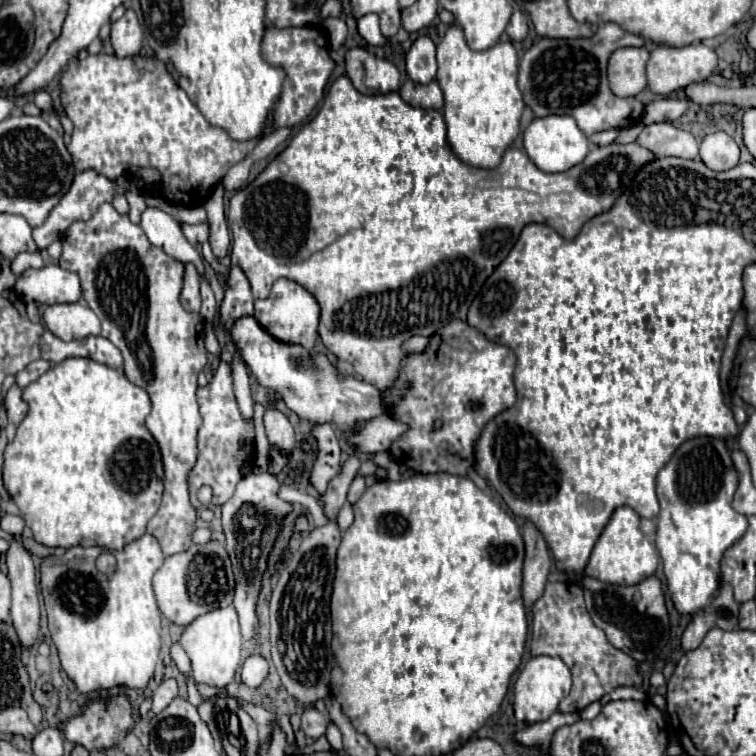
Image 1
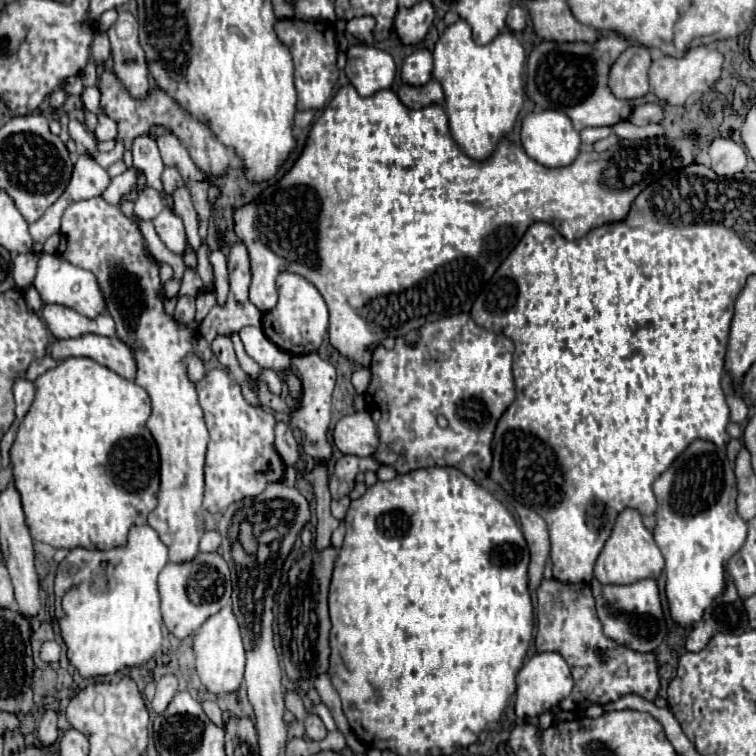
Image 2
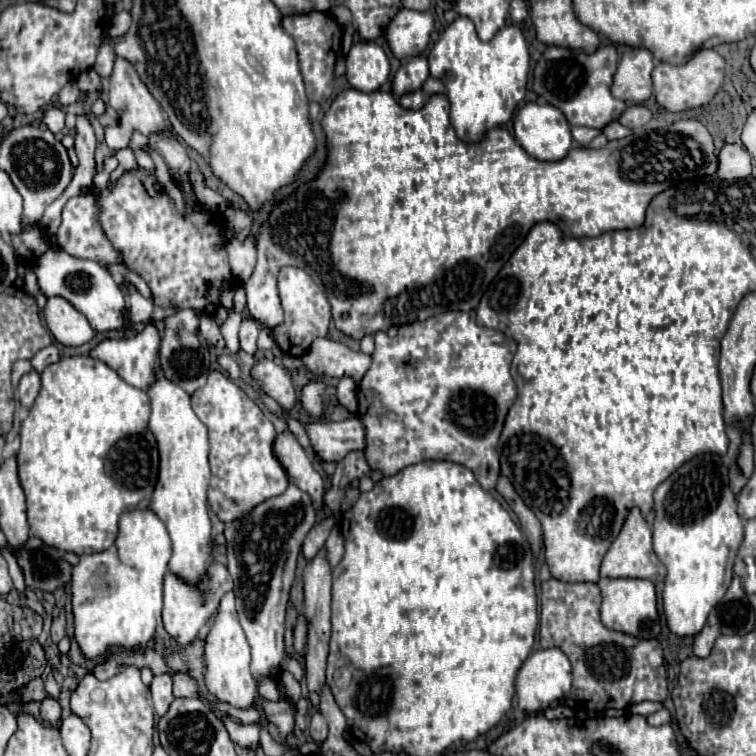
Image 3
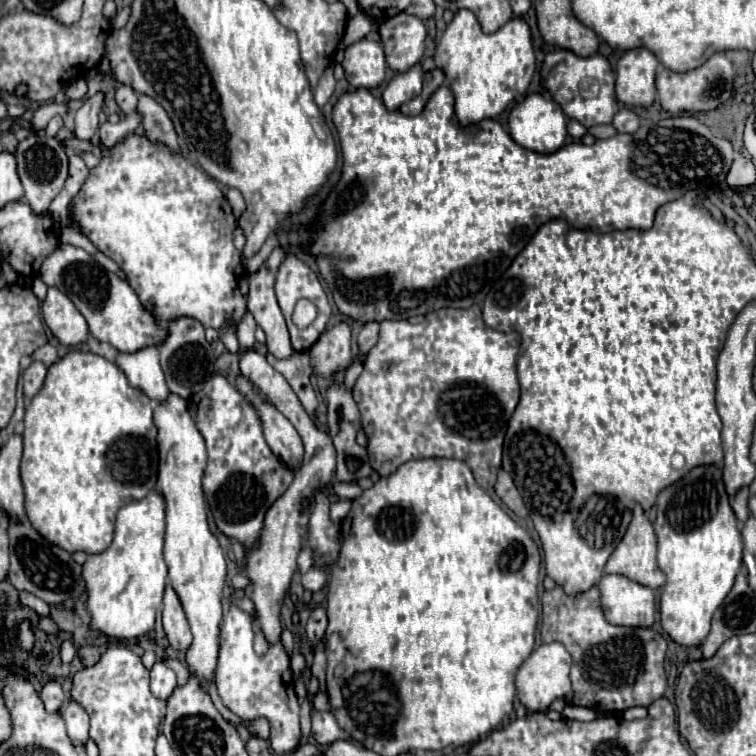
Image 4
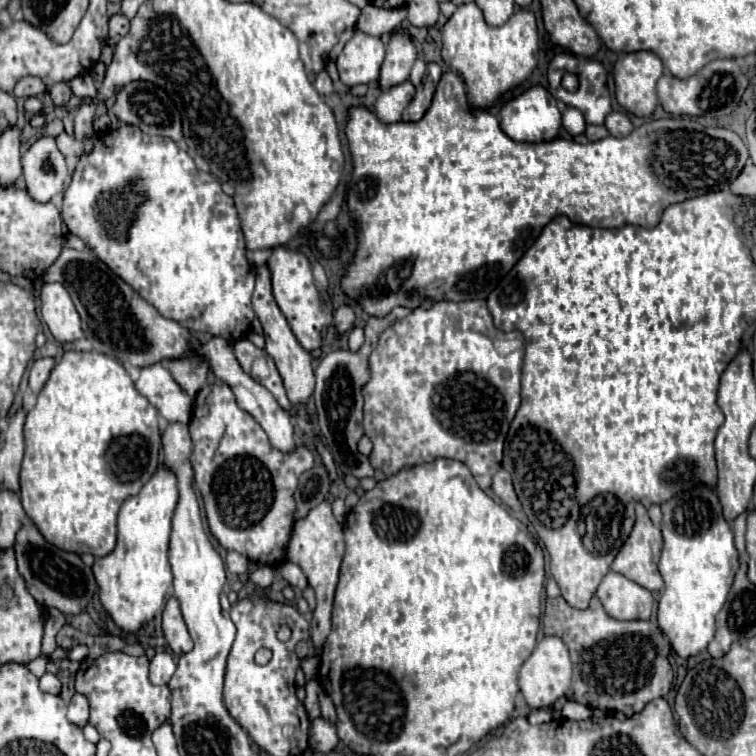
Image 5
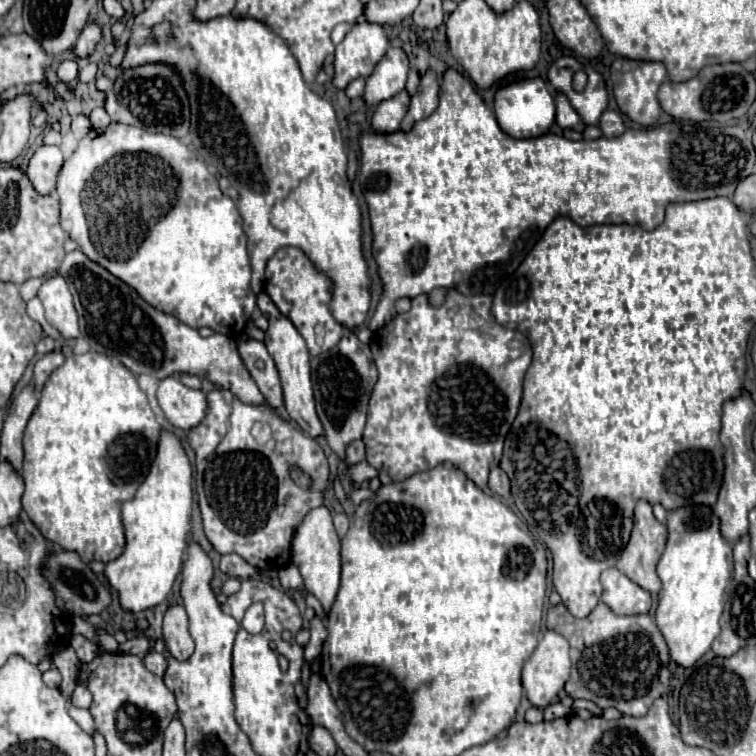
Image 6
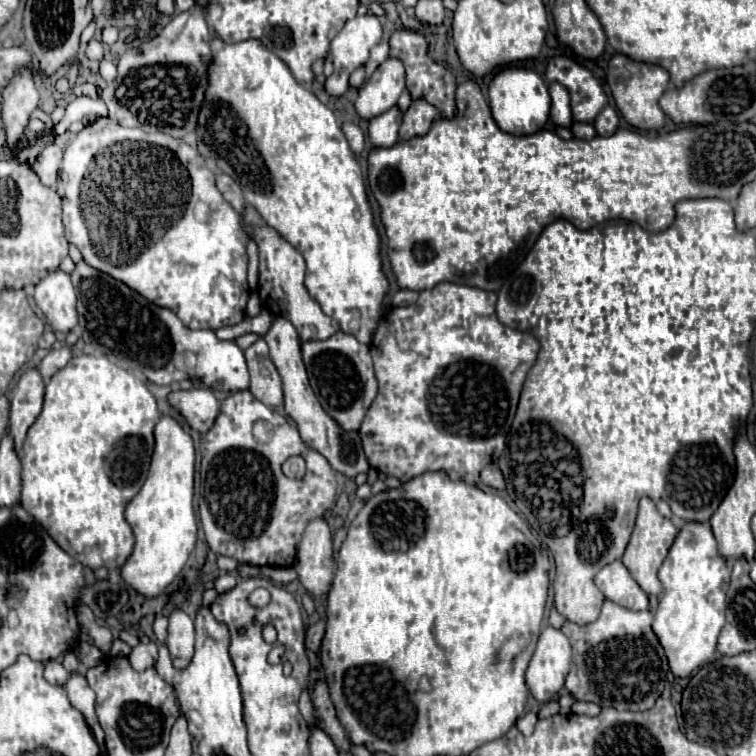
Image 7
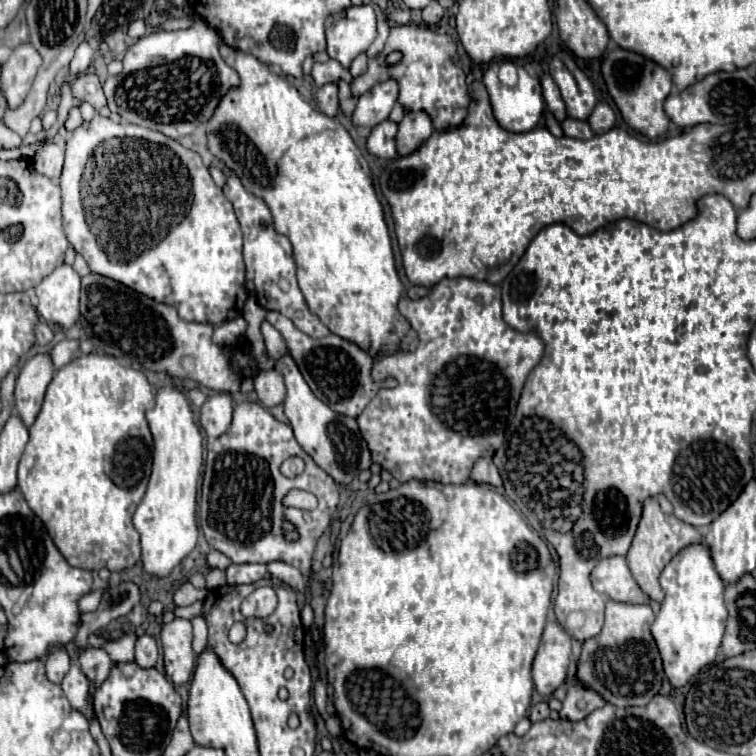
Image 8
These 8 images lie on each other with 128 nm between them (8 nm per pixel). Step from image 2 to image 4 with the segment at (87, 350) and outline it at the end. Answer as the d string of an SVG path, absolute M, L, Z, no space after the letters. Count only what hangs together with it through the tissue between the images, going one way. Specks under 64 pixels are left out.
M146 346L132 354L118 352L114 362L126 374L128 382L144 392L148 398L162 402L170 394L158 362L158 346Z

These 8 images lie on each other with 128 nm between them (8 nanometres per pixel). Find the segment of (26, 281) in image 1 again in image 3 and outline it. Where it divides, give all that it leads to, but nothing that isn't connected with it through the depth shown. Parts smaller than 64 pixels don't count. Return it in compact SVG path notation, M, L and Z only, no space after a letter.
M48 248L34 262L34 274L44 296L62 296L70 300L70 304L74 304L74 308L78 308L78 312L82 312L88 318L94 330L108 332L126 328L126 296L112 278L112 274L100 264L94 264L94 260L78 260L74 256L66 256L66 252L62 252L60 248Z

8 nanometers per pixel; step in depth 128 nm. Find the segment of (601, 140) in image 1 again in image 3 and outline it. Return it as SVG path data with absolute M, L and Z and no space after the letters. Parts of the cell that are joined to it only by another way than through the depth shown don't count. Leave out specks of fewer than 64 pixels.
M582 126L582 128L572 128L572 136L574 136L574 140L578 142L578 144L582 144L582 146L588 146L590 144L590 140L594 138L594 136L598 136L600 134L600 130L596 130L596 128L586 128L586 126Z

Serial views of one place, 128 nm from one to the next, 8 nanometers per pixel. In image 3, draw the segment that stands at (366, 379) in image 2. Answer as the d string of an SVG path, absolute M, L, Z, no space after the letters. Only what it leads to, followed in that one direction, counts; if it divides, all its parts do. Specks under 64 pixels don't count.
M318 338L302 356L302 362L316 376L350 376L356 384L364 378L370 368L370 356L362 352L354 352L340 342L332 342L328 338Z

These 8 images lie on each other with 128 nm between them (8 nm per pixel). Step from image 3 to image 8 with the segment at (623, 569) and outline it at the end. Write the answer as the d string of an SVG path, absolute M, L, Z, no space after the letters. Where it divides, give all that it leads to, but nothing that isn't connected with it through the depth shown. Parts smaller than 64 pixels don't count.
M646 498L644 500L644 512L642 512L642 518L640 518L640 524L638 524L638 530L636 530L636 536L632 540L632 546L626 554L626 560L628 560L628 566L630 566L630 572L634 576L634 580L638 582L638 586L656 602L662 602L664 600L664 592L658 584L658 576L662 572L662 568L672 560L672 556L682 550L686 544L694 544L694 542L700 542L702 536L696 532L694 526L678 520L674 514L664 514L658 506L658 502L654 498Z

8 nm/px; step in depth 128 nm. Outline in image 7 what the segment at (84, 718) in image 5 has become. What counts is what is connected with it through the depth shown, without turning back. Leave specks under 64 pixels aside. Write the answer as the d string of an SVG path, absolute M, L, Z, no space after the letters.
M78 684L78 688L72 686L70 700L72 700L72 706L84 714L84 718L90 726L94 726L98 722L96 714L94 714L94 692L92 692L92 688L88 688L88 684L82 684L82 686Z

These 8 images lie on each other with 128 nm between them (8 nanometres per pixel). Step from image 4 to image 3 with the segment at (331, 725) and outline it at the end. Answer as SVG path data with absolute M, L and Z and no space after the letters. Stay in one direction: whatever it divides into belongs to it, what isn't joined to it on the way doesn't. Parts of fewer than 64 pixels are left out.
M314 714L310 718L310 736L314 742L324 742L326 736L328 736L328 724L324 720L324 716L320 714Z

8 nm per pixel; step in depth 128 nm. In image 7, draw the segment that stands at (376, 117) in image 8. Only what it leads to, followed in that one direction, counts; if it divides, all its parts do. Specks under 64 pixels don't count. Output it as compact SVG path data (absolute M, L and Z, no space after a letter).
M386 58L358 90L358 100L354 104L356 112L366 120L386 112L386 108L398 102L404 86L404 64L398 58Z

